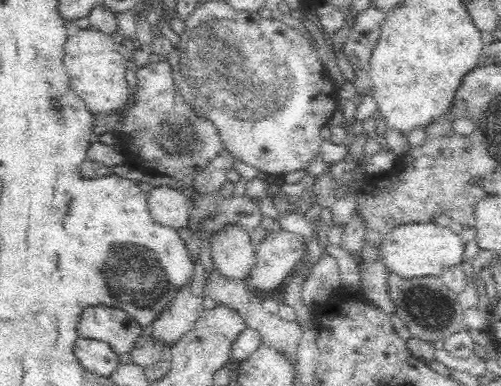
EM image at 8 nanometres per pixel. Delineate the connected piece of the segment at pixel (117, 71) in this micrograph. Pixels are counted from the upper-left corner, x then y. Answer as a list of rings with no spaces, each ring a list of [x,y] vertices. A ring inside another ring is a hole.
[[[95,28],[72,30],[71,36],[63,47],[64,66],[70,77],[71,85],[81,99],[87,102],[90,113],[109,113],[119,109],[127,100],[129,87],[125,81],[124,55],[121,47],[112,40],[112,35]]]

